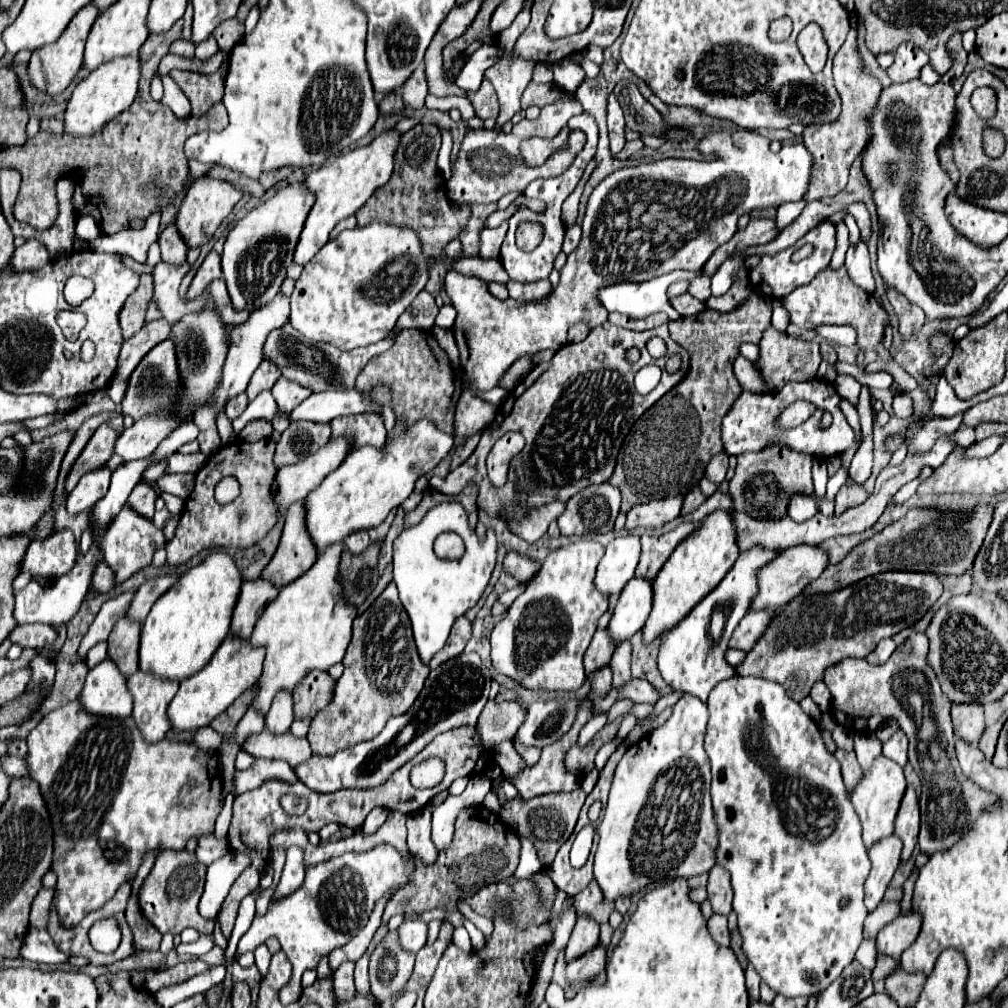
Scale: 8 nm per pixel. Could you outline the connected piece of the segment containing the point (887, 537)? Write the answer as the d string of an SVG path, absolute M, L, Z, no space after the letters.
M978 504L970 512L942 512L938 508L912 508L904 518L886 526L880 534L872 536L864 544L856 546L840 564L830 564L826 572L810 586L804 594L810 592L834 592L846 588L866 576L880 572L902 570L902 572L926 572L926 574L954 574L962 576L972 572L974 558L984 542L984 536L992 524L994 506Z

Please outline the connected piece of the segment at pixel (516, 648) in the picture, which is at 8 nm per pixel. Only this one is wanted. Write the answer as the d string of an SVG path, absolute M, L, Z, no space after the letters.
M578 540L546 556L540 572L528 582L526 592L514 600L502 622L498 622L492 632L492 664L496 672L514 678L530 690L576 692L584 684L586 674L582 658L598 628L598 618L608 610L608 594L602 594L594 588L594 574L604 553L602 544Z

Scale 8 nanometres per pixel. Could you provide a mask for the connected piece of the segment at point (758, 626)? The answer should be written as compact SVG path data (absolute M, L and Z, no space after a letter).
M772 610L748 612L748 614L742 618L742 622L738 624L738 628L734 630L728 646L730 646L730 648L736 648L736 650L748 652L748 650L758 642L758 636L764 632L766 624L770 622L770 616L772 616Z

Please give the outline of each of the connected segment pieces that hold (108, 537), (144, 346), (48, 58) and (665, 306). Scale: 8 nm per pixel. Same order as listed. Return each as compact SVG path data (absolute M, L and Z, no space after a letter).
M122 508L120 516L114 518L114 524L110 524L110 528L104 532L102 536L102 550L104 550L104 560L106 564L112 568L116 584L122 584L124 580L128 580L132 574L136 574L138 570L146 568L152 562L154 552L164 544L164 534L162 530L154 528L154 524L142 516L138 516L136 512L130 512L130 508Z
M154 320L142 326L132 338L124 340L120 358L118 358L118 376L130 376L138 362L162 340L170 336L170 324L166 320Z
M94 4L84 6L68 24L66 32L62 32L62 36L54 42L54 44L46 44L42 48L38 48L32 54L32 60L28 64L28 74L30 80L36 88L40 88L42 92L48 94L60 94L68 88L68 84L74 80L74 76L78 74L80 66L82 66L82 58L84 58L84 44L86 44L86 36L94 24L94 20L98 18L98 8Z
M676 270L660 278L652 278L650 282L618 282L610 286L602 286L596 298L604 304L608 312L620 312L634 318L644 318L654 312L664 312L671 320L681 315L671 307L666 296L666 288L677 280L693 280L701 271L692 272Z

